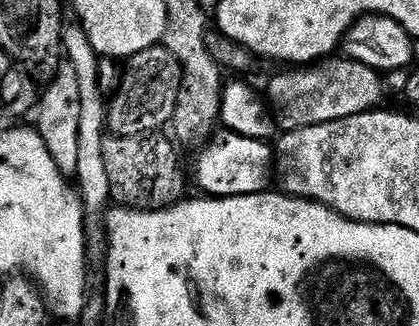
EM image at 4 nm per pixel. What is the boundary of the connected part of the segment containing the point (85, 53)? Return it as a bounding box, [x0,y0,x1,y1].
[64,27,111,214]

